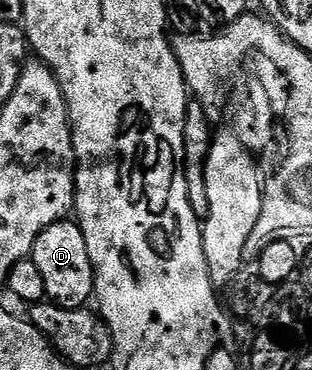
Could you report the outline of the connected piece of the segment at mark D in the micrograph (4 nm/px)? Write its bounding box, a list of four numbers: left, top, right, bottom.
[29,221,95,308]

